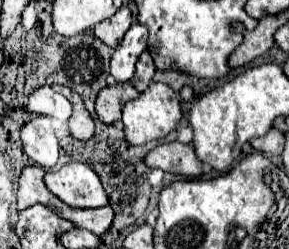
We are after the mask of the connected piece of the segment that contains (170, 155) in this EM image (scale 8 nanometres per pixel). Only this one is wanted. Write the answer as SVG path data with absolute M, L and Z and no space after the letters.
M180 141L154 147L152 151L146 153L144 163L148 167L156 167L166 173L176 173L176 175L190 177L190 179L202 175L202 163L194 155L192 145L182 145Z

